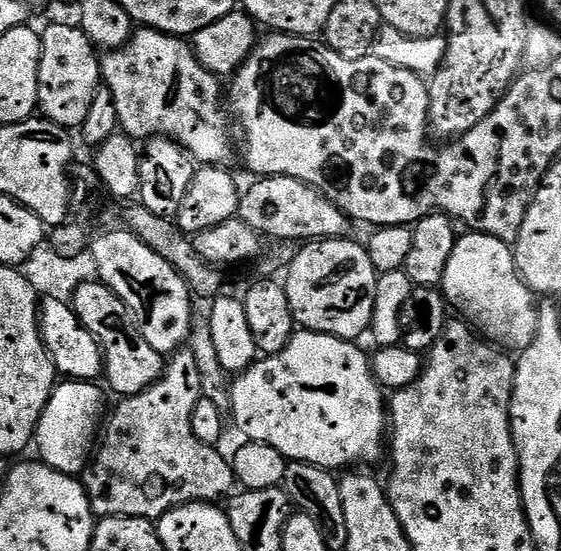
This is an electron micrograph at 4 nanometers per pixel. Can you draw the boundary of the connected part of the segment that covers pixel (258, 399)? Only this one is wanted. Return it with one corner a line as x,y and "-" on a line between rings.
298,329
295,330
293,337
288,341
288,345
284,349
280,349
280,353
259,358
248,370
241,372
235,378
238,380
235,383
233,380
230,387
230,415
232,420
234,419
235,425
238,426
239,433
243,435
241,438
251,443
272,445
272,449
279,451
287,461
311,463
317,467
325,467
331,473
337,472
337,467
346,469
351,465
370,465
366,463
376,462
381,455
383,458
384,432
388,427
388,403
384,398
384,388
374,379
371,356
365,355
358,346
357,342
348,339
337,339
331,335
321,335
319,331

